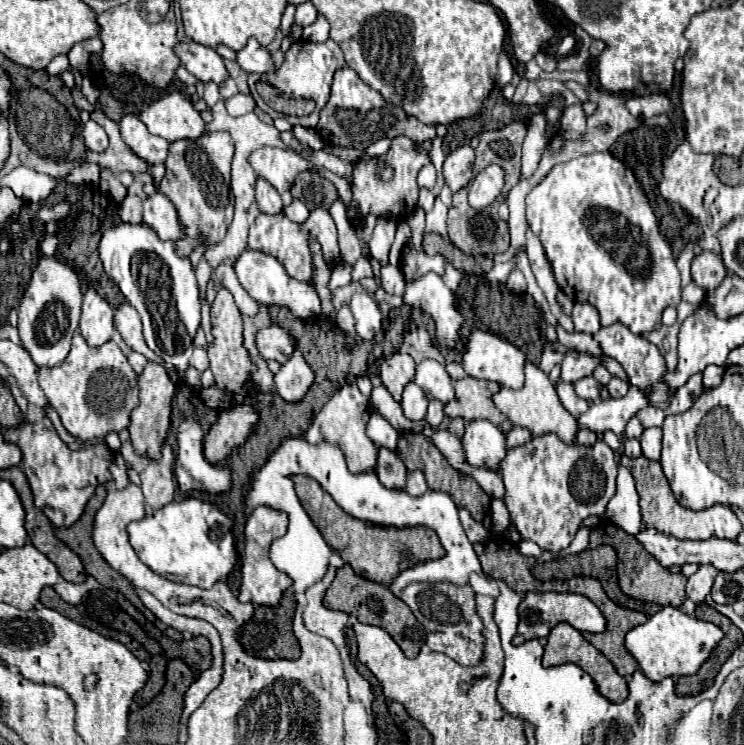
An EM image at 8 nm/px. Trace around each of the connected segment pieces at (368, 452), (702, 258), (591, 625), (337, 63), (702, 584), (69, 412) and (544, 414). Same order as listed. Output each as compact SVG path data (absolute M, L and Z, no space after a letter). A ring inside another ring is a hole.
M346 385L340 391L336 391L332 395L332 399L316 413L316 417L314 417L308 433L304 435L304 439L308 443L328 441L328 443L338 445L342 449L344 457L346 457L348 471L352 471L352 473L374 471L378 449L376 449L376 445L366 435L366 423L370 419L370 413L372 413L370 401L358 391L356 385Z
M702 251L692 261L692 279L696 285L700 285L706 291L714 291L726 277L726 267L722 263L722 257L712 251Z
M526 593L518 611L520 611L520 623L518 633L512 639L514 645L522 645L530 639L548 637L552 627L556 627L558 623L570 623L578 631L590 631L590 633L606 631L606 619L602 611L588 597L578 593Z
M298 39L286 51L282 67L278 71L274 71L272 75L258 75L258 79L272 83L274 87L278 87L288 97L312 99L316 103L316 111L320 111L330 97L330 85L332 85L334 71L342 69L344 65L346 65L344 55L332 39L328 39L324 43L308 43L306 39Z
M700 565L698 571L688 577L686 595L688 595L694 603L702 603L702 601L710 595L710 589L712 589L712 583L714 583L716 573L718 573L718 571L716 571L712 565Z
M76 331L68 357L56 367L42 367L38 383L50 405L62 419L64 429L78 441L102 439L112 431L122 431L130 423L130 413L138 407L138 375L114 341L90 347ZM92 389L92 399L86 393Z
M526 363L526 383L522 389L514 391L508 387L502 387L494 397L494 405L512 421L512 425L528 429L532 435L544 435L544 433L556 433L564 443L574 443L576 433L578 433L578 421L572 417L564 405L560 403L556 389L548 375L538 369L532 363Z

